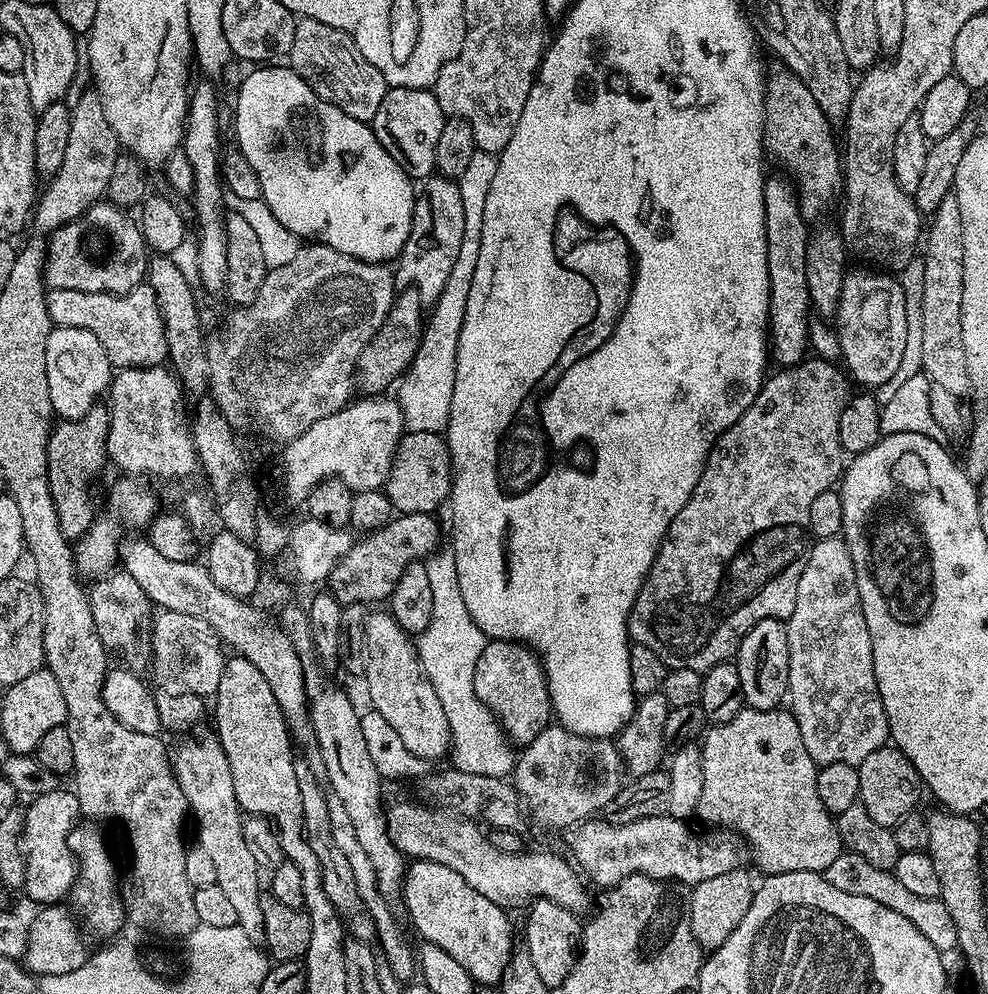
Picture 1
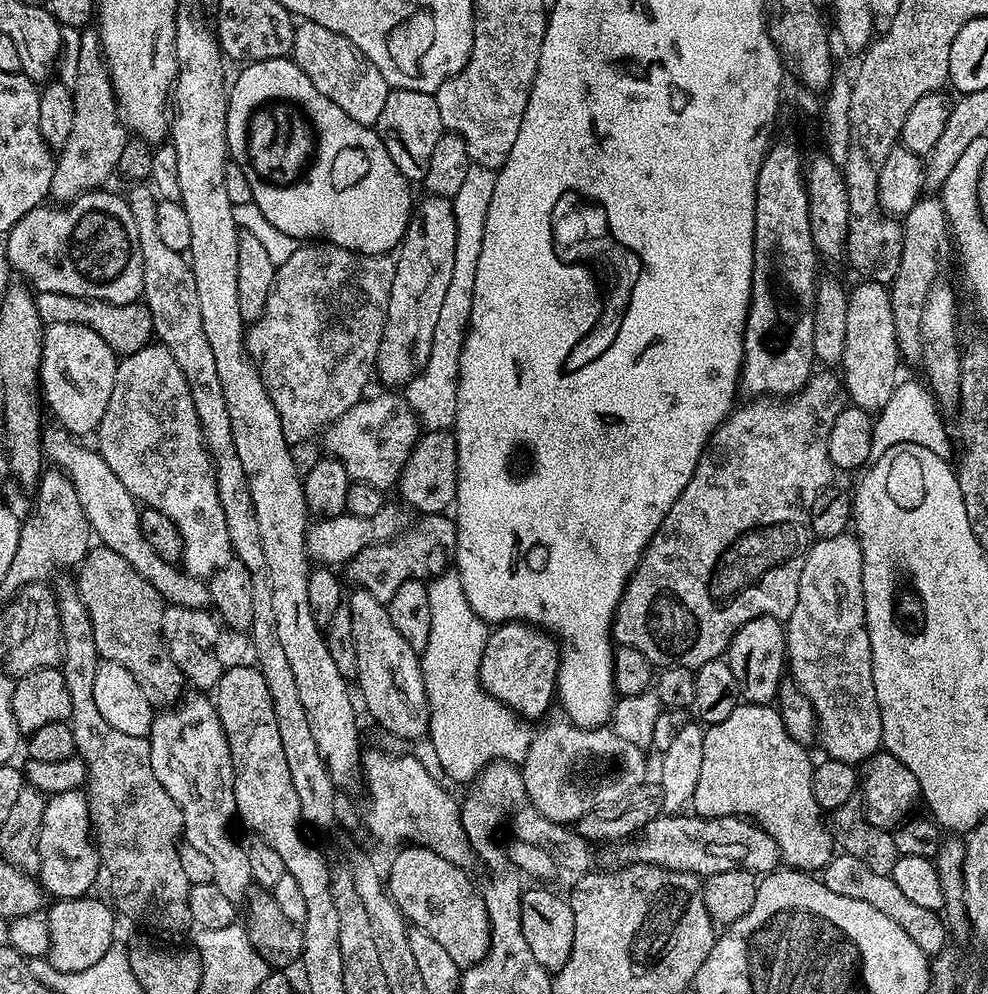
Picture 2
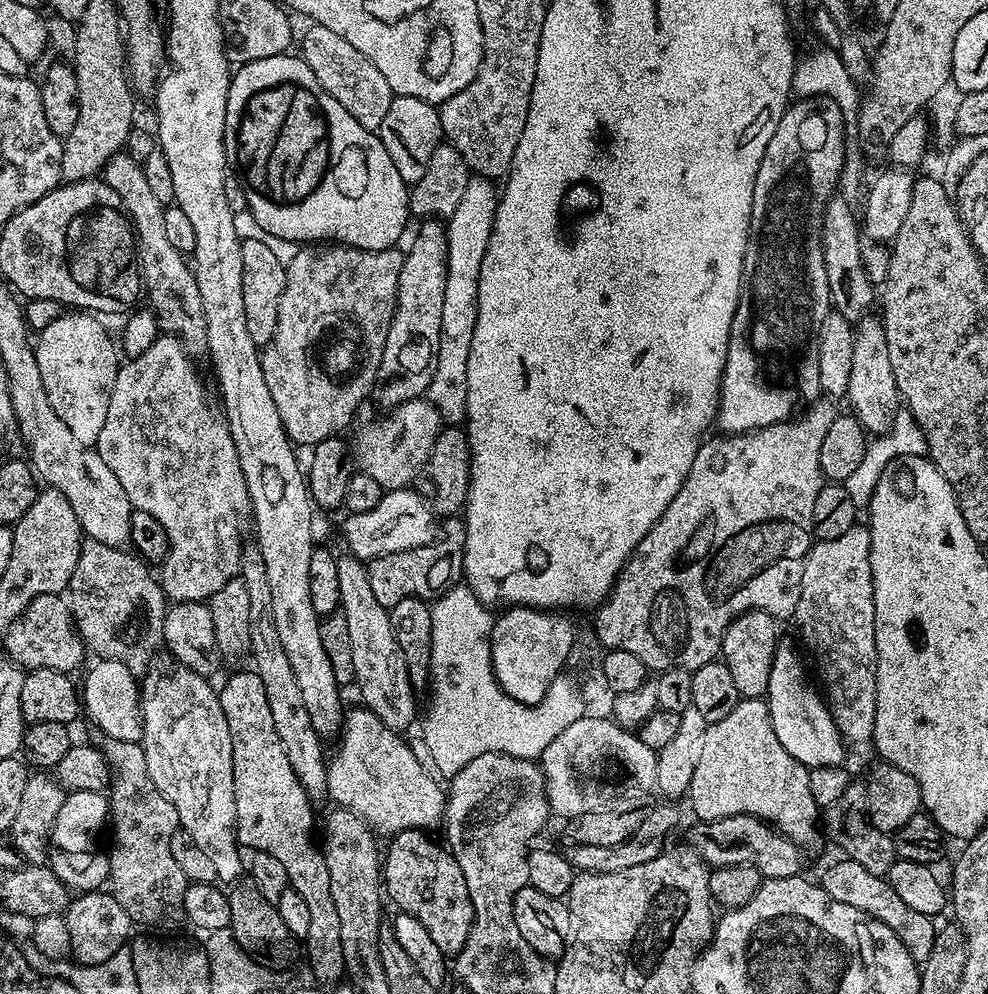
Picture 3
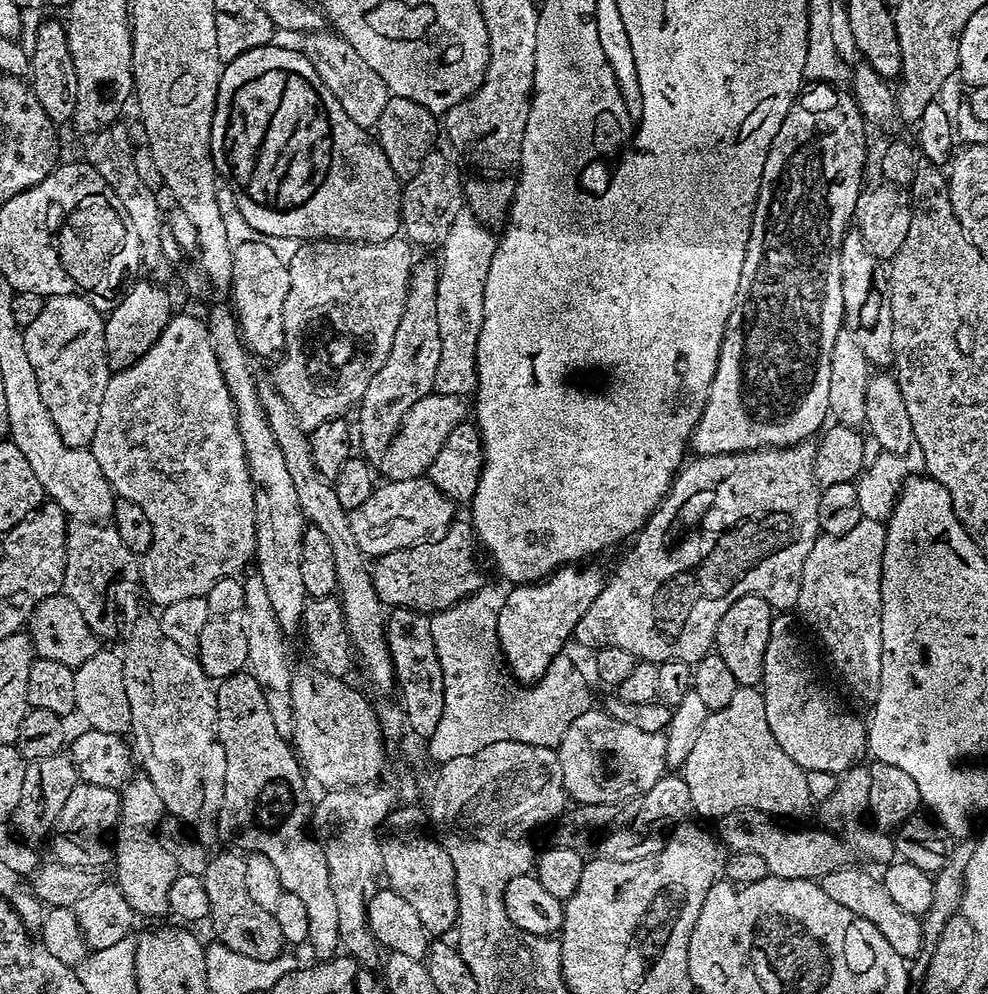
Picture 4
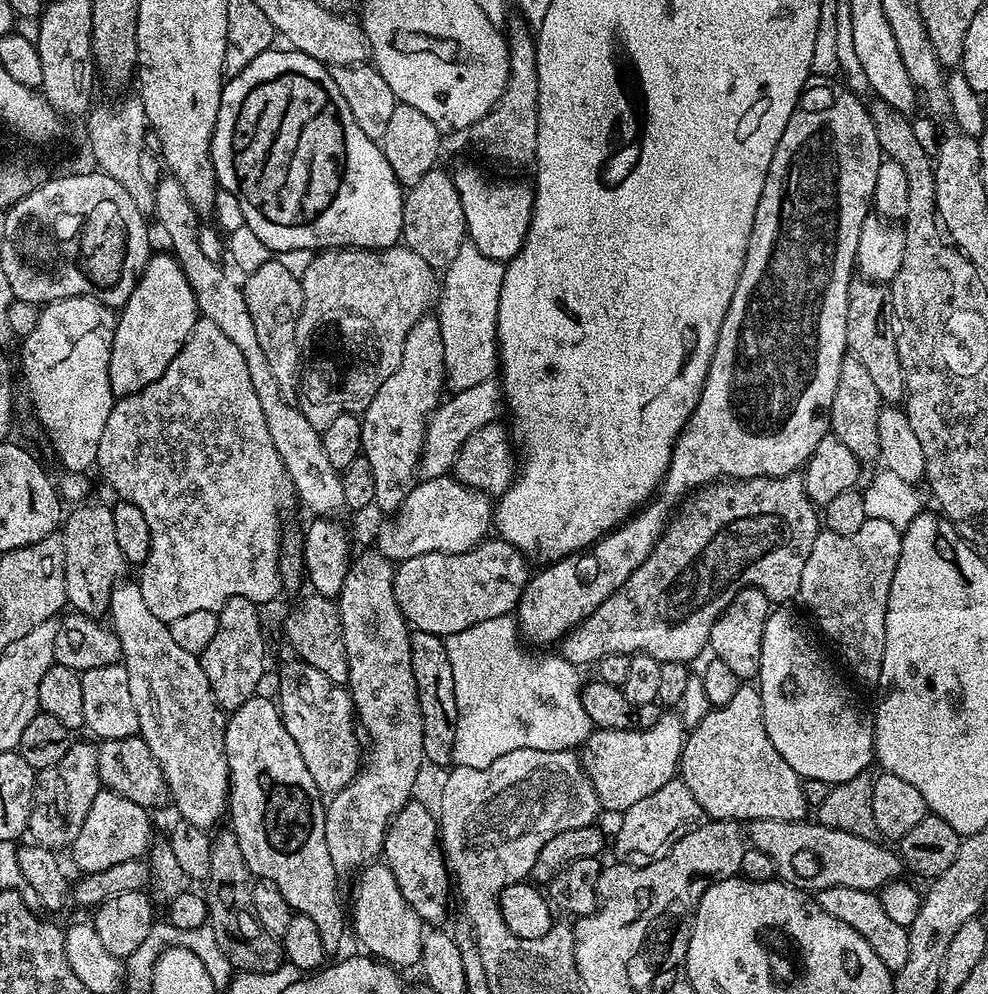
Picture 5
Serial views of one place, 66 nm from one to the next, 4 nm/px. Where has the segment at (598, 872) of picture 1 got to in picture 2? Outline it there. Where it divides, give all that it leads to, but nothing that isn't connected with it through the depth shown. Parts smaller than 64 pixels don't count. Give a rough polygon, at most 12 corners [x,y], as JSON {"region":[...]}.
{"region":[[661,814],[628,860],[707,878],[777,871],[770,834],[742,816]]}

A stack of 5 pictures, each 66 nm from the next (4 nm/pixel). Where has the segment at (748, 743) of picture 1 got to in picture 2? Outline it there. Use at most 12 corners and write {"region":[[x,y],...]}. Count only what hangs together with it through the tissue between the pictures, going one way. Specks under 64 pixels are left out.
{"region":[[741,702],[702,742],[691,807],[742,816],[787,867],[834,855],[805,745]]}

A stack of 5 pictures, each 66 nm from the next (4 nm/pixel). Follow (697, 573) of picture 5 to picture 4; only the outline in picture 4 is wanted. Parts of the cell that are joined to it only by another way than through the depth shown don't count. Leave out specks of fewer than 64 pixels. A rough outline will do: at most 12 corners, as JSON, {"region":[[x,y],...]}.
{"region":[[816,444],[692,458],[578,640],[694,666],[798,602]]}

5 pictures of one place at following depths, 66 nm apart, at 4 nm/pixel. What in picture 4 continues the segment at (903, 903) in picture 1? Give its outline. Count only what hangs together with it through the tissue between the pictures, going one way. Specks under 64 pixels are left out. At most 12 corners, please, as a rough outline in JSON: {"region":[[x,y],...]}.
{"region":[[850,868],[824,892],[870,922],[893,951],[912,959],[926,944],[921,921],[898,910],[883,883]]}

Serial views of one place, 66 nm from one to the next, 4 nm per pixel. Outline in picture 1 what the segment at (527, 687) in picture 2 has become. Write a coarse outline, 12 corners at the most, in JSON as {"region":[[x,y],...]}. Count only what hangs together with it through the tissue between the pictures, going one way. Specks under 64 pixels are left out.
{"region":[[489,639],[474,692],[513,745],[553,719],[540,661],[517,641]]}

